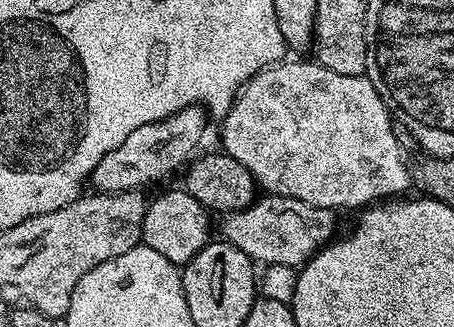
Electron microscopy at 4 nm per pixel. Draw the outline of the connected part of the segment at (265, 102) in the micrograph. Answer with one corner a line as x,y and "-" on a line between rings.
315,61
288,62
264,68
241,87
228,116
222,120
222,151
249,170
257,188
269,195
306,201
311,207
331,211
340,207
363,209
389,197
403,196
407,192
404,190
410,187
410,167
404,164
404,155
396,140
397,128
388,107
382,97
378,97
378,89
374,89
367,74
334,73
334,69
326,69

